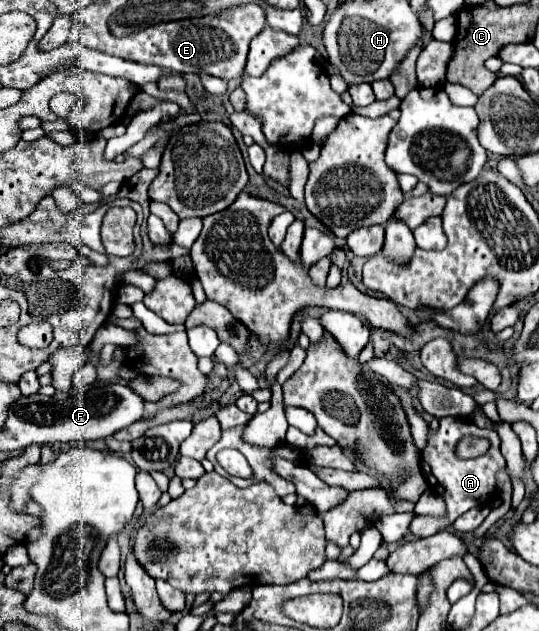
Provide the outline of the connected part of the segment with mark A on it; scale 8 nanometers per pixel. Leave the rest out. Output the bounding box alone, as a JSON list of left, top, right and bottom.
[411,417,505,539]

